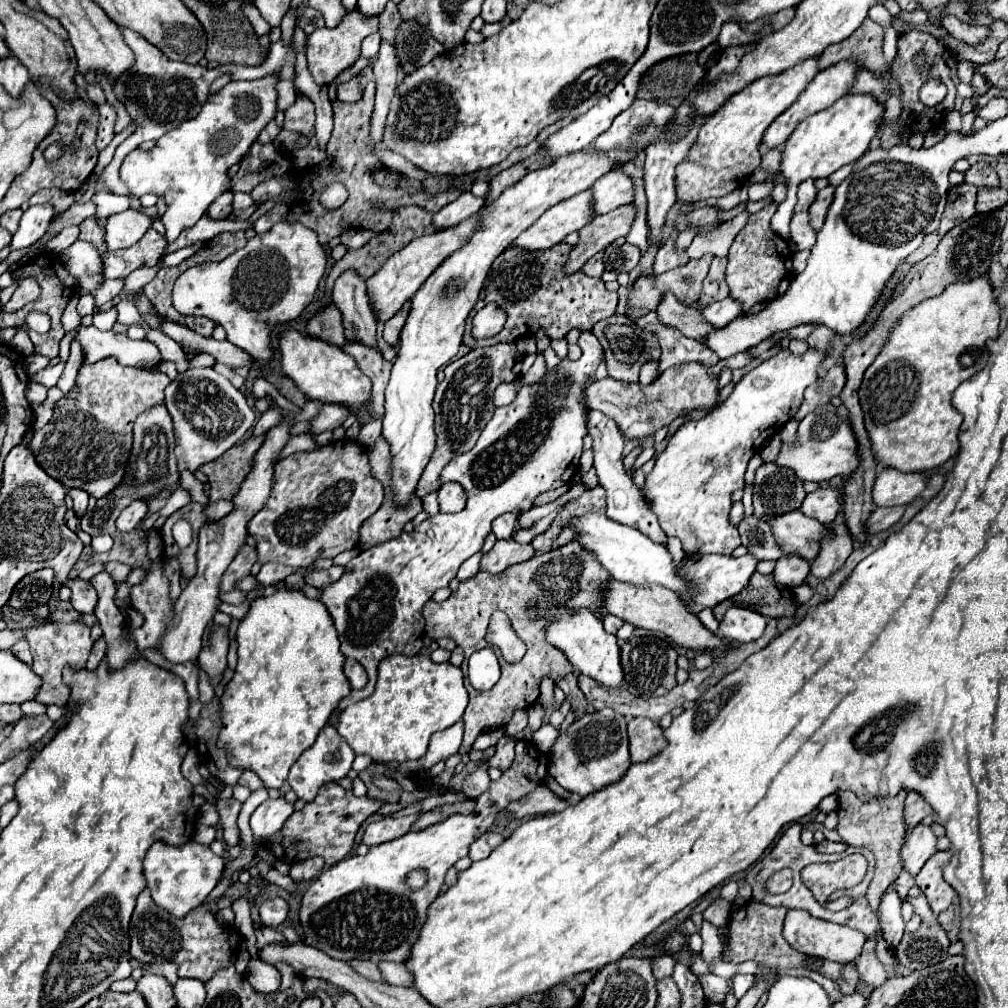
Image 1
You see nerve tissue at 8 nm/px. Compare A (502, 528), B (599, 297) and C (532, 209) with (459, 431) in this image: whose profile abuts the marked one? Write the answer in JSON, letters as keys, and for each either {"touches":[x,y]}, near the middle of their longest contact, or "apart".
{"A":"apart","B":{"touches":[492,344]},"C":{"touches":[434,435]}}

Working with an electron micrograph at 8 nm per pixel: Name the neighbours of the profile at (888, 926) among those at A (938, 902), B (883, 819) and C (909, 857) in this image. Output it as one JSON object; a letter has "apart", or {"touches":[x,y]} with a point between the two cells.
{"A":"apart","B":{"touches":[879,903]},"C":"apart"}

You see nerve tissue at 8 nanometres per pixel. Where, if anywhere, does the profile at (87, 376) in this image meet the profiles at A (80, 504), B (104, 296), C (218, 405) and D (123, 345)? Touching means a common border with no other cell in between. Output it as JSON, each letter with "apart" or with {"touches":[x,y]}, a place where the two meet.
{"A":{"touches":[80,488]},"B":"apart","C":{"touches":[164,391]},"D":{"touches":[119,362]}}

